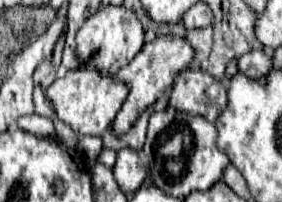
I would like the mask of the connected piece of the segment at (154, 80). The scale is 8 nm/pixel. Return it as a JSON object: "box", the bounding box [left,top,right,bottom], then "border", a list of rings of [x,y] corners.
{"box":[112,34,194,136],"border":[[[168,34],[168,36],[158,36],[158,38],[152,40],[150,44],[144,44],[142,50],[134,56],[134,60],[132,60],[130,64],[122,66],[122,68],[112,76],[114,80],[128,84],[128,88],[130,88],[130,92],[128,92],[128,96],[126,96],[126,100],[124,100],[124,104],[122,104],[122,108],[120,108],[120,112],[116,114],[116,118],[114,118],[114,122],[112,122],[112,132],[114,132],[116,136],[126,134],[126,132],[132,128],[132,124],[136,122],[136,118],[138,118],[150,104],[154,104],[166,90],[172,88],[174,76],[176,76],[178,72],[182,72],[182,70],[188,68],[188,64],[192,62],[192,56],[194,56],[192,46],[190,46],[184,38],[180,38],[180,36],[170,36],[170,34]]]}

